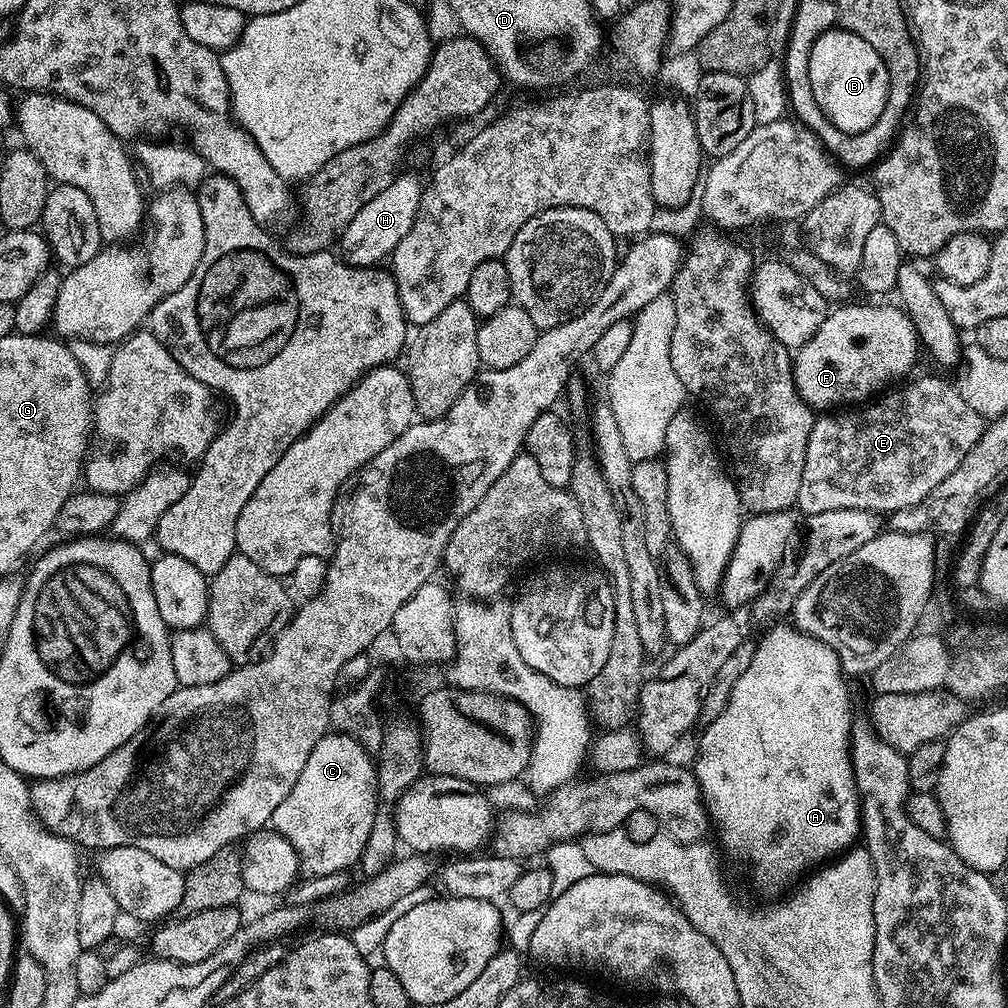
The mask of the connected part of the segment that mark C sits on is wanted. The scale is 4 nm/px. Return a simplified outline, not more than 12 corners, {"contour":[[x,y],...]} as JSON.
{"contour":[[355,735],[310,750],[271,827],[305,877],[351,869],[376,813]]}

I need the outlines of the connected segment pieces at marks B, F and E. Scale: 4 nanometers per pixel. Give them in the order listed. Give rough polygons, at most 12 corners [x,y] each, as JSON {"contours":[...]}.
{"contours":[[[826,27],[808,54],[814,99],[839,130],[874,126],[888,68]],[[895,303],[833,307],[795,353],[814,410],[867,401],[916,364]],[[922,376],[824,414],[796,504],[914,508],[985,419]]]}

